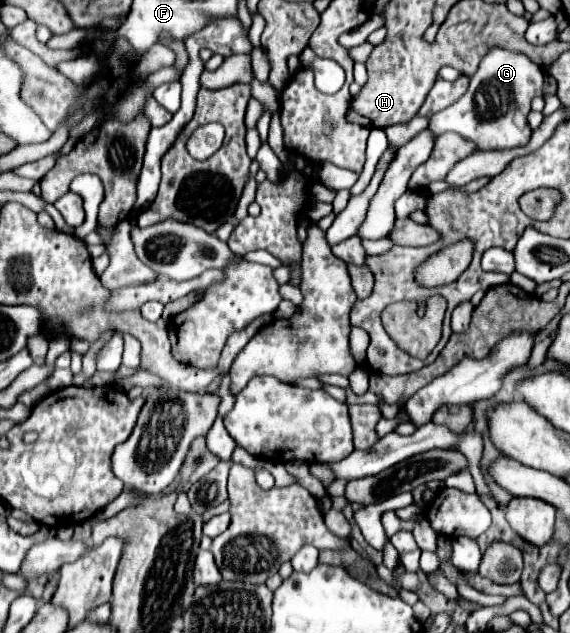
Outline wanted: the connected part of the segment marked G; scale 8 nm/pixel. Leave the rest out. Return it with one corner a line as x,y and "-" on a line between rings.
491,47
481,59
479,69
469,77
469,89
465,95
441,113
435,113
427,129
433,137
453,131
465,141
475,143
477,149
489,151
525,145
531,137
531,127
527,123
531,101
533,97
543,97
543,85
545,71
527,55
503,47

